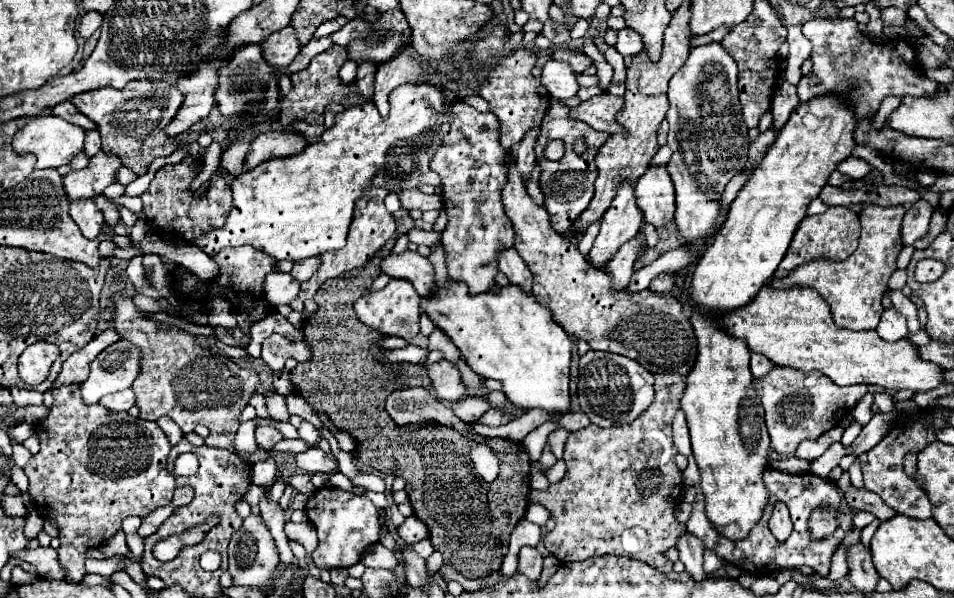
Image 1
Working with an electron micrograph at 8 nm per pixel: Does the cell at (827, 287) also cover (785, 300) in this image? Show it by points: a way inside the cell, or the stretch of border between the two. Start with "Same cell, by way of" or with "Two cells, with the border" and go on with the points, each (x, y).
Two cells, with the border (771, 280), (772, 287), (776, 289), (788, 290), (795, 288), (795, 286), (808, 286), (815, 289), (830, 306), (834, 323), (844, 329), (875, 330)

